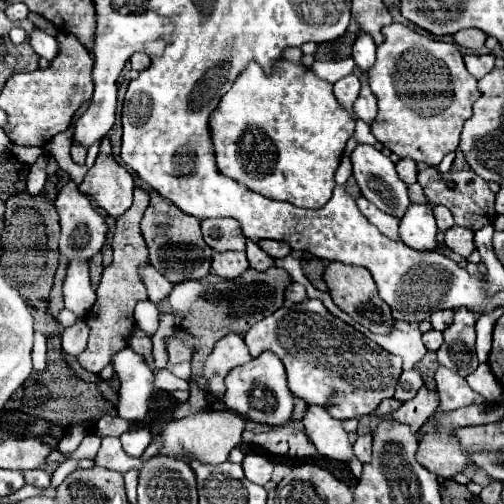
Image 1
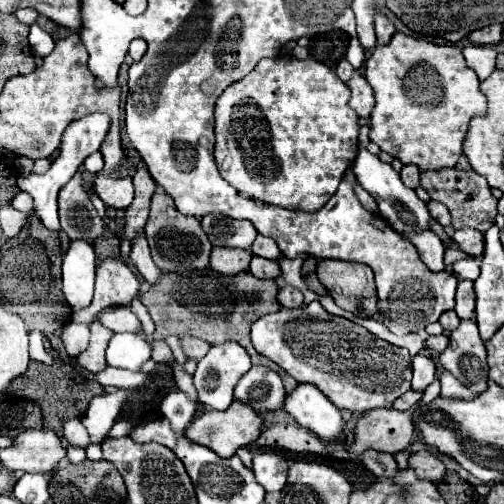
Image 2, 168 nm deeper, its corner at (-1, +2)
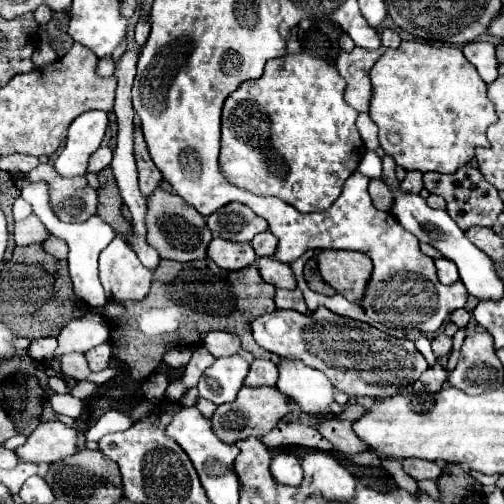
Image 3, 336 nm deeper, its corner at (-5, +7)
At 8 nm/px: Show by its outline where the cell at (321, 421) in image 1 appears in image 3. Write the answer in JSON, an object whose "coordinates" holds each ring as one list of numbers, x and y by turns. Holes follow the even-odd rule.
{"coordinates":[[283,360,279,364,277,388,309,416,329,416,333,412,335,388,331,380,303,362]]}

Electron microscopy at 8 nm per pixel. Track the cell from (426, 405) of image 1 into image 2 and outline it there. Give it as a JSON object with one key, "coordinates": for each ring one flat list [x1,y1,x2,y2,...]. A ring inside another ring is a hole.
{"coordinates":[[371,409,357,419,351,453,357,459,361,459,361,455,369,449,399,453,411,443,413,429,409,411]]}

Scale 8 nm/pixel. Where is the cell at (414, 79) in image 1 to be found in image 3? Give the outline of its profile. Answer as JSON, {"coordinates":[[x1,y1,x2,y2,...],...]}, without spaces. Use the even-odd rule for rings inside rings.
{"coordinates":[[403,40,399,48,387,48,371,68,373,98,369,116,379,128,379,144,385,154,405,170,451,174,465,166,477,146,487,146,485,130,495,122,495,108,487,98,487,84,463,56,459,46,431,46,425,42]]}

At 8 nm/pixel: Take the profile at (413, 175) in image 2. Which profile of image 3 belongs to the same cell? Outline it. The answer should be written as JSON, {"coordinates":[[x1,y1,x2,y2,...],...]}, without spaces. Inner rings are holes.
{"coordinates":[[409,170,409,172,405,174,405,180,401,182,401,188,403,188,405,192,415,192,415,194,419,194,421,188,423,188,423,174,417,172,417,170]]}

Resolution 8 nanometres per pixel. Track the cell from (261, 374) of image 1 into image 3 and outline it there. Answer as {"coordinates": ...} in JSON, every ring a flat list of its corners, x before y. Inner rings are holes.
{"coordinates":[[253,360,245,384,251,388,277,386,277,380,279,380,279,370,271,360]]}

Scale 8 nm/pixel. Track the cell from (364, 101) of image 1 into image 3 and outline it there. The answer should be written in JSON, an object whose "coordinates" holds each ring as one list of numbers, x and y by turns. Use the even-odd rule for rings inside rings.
{"coordinates":[[355,48,353,52,341,52,335,66,345,78,345,102,357,112,369,112,369,100,373,96,369,70,379,60,381,50,363,50]]}

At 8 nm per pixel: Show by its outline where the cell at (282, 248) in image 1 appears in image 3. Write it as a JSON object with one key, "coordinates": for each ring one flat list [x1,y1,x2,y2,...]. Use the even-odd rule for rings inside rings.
{"coordinates":[[263,232,263,234,257,234,251,242,253,250,257,256,273,256,275,250,277,250,277,240,271,232]]}

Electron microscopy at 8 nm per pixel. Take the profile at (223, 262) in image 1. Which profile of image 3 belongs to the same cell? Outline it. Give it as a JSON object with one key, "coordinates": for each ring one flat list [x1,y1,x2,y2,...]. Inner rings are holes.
{"coordinates":[[213,238,207,248,207,254,219,268,225,270,241,270,245,266,255,264,257,260,251,244,237,244,223,238]]}

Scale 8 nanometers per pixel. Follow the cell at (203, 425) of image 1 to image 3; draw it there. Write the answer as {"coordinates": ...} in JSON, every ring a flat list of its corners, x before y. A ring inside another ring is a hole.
{"coordinates":[[243,386,237,394,235,402,217,406,213,418,211,418,211,430,225,442,225,444,235,444,237,438,245,440,249,436,265,436,275,428,275,424,289,412,289,402,287,396,283,396,277,388,261,386,261,388,249,388]]}

